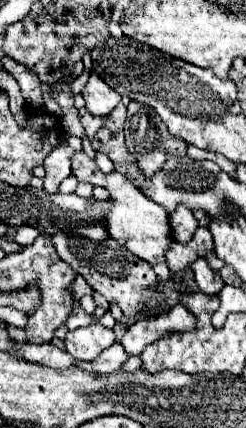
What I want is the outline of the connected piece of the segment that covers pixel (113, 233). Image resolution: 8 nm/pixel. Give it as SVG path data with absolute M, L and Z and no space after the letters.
M78 151L74 155L72 173L80 181L88 181L92 185L102 185L102 187L106 187L110 191L110 199L114 199L114 207L110 209L110 215L106 215L106 227L110 231L110 237L116 239L130 253L138 255L140 259L146 259L154 267L160 281L170 281L174 273L168 269L166 251L174 243L174 237L172 237L172 225L170 225L168 213L158 203L154 203L152 199L138 193L138 189L134 189L134 185L124 175L120 175L118 171L114 171L110 175L104 175L96 167L96 163L90 157L86 157L84 151Z

